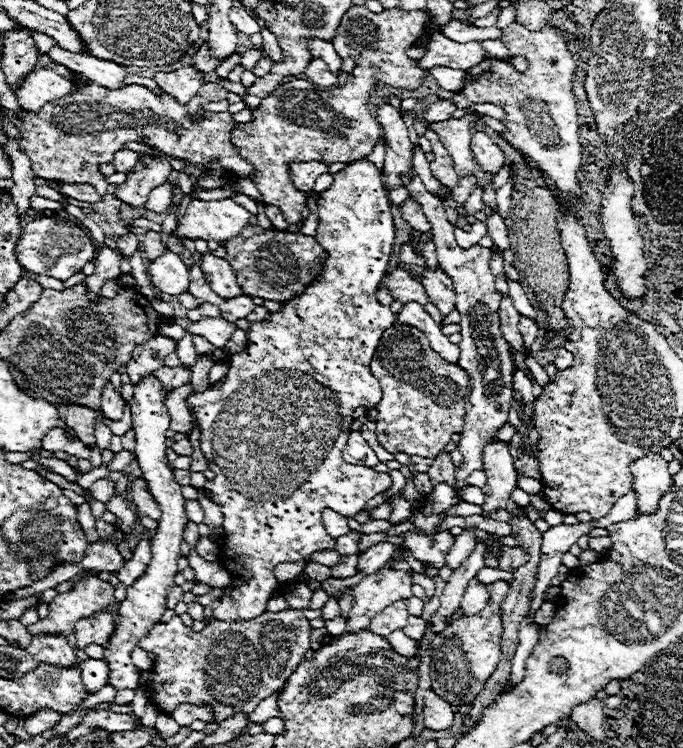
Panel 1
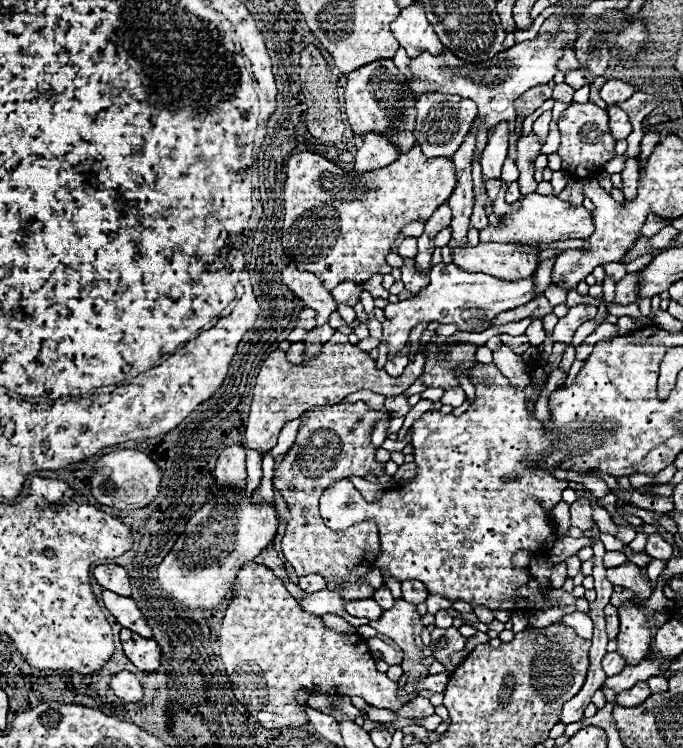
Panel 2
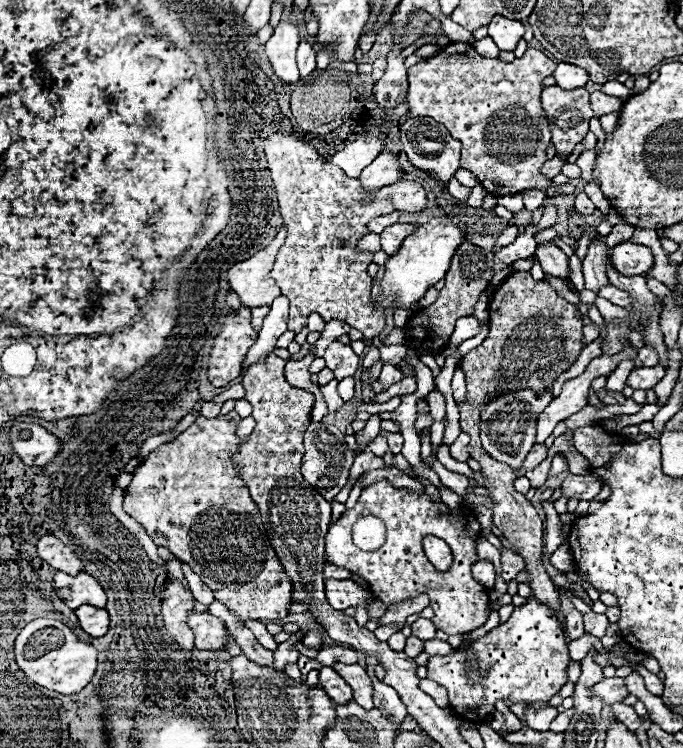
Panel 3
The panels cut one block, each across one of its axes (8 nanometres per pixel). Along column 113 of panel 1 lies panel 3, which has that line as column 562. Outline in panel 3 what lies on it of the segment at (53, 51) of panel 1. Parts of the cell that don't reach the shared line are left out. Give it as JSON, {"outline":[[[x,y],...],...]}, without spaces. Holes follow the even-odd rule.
{"outline":[[[558,62],[552,76],[556,78],[556,84],[560,88],[580,88],[588,82],[588,74],[580,66],[574,66],[568,62]]]}

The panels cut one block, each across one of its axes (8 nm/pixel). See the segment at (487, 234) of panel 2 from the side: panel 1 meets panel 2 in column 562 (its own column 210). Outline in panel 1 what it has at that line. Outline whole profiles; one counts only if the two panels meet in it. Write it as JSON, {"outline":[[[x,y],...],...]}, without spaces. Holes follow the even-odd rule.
{"outline":[[[232,198],[224,200],[194,200],[190,202],[186,216],[174,230],[176,236],[192,240],[216,240],[228,242],[242,232],[250,222],[250,212],[236,204]]]}

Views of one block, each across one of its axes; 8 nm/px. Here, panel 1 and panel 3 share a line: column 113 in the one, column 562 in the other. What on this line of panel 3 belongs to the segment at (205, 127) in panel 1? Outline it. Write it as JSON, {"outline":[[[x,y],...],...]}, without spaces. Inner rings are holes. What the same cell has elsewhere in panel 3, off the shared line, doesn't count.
{"outline":[[[544,86],[542,106],[550,124],[552,144],[558,156],[568,158],[588,134],[588,122],[594,116],[590,94],[586,88],[562,90],[558,86]]]}

